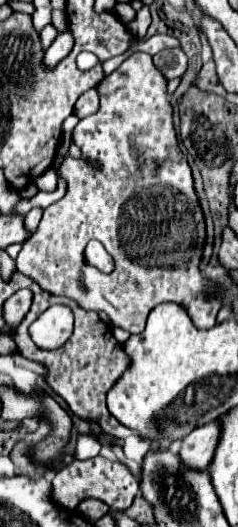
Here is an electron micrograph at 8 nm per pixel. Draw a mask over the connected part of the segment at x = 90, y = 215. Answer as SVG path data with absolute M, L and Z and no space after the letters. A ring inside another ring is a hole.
M132 53L110 77L106 77L98 85L100 109L96 111L96 115L84 117L72 137L76 143L78 139L88 141L88 153L92 159L100 161L102 169L92 169L84 161L62 165L62 175L68 181L68 193L60 201L44 209L44 217L34 237L24 243L16 259L16 269L36 281L44 291L52 295L72 297L84 309L108 315L108 319L116 327L132 335L142 333L148 313L156 305L166 301L184 305L192 321L200 329L214 327L216 315L222 307L222 301L216 297L216 293L220 291L216 283L210 289L212 299L208 293L204 293L208 291L208 279L200 273L200 263L206 243L206 223L194 189L190 165L178 149L178 139L172 123L172 105L166 85L166 77L154 67L148 53ZM90 239L98 239L114 257L116 269L110 275L104 275L102 271L86 263L84 247Z

